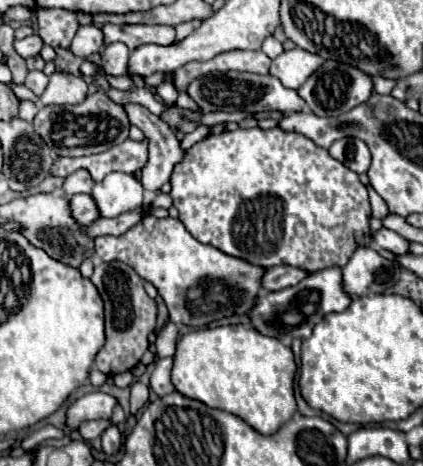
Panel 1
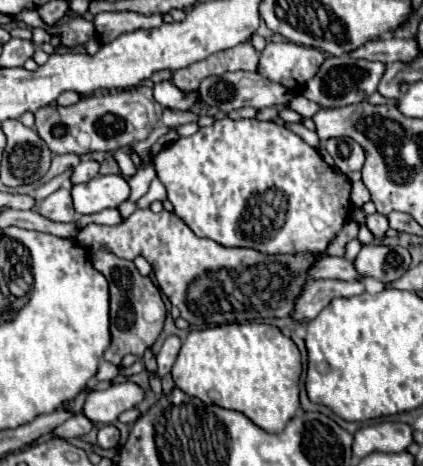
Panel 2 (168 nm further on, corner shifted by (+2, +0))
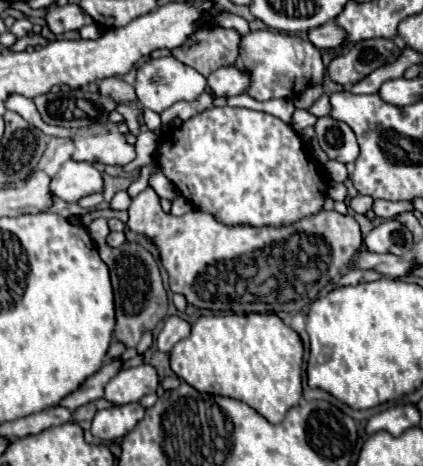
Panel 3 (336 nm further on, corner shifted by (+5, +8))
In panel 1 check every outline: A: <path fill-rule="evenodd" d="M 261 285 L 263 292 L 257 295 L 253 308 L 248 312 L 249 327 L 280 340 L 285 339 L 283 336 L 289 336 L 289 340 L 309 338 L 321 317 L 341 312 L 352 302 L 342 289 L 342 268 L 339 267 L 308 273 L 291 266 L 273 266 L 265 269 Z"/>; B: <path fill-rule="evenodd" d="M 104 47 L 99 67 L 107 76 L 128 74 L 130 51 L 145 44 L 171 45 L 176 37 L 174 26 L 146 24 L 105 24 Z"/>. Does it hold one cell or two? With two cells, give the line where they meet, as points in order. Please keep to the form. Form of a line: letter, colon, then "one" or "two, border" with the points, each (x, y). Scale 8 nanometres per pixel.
A: two, border (308, 273), (294, 285), (263, 292)
B: two, border (104, 45), (120, 41), (129, 51)

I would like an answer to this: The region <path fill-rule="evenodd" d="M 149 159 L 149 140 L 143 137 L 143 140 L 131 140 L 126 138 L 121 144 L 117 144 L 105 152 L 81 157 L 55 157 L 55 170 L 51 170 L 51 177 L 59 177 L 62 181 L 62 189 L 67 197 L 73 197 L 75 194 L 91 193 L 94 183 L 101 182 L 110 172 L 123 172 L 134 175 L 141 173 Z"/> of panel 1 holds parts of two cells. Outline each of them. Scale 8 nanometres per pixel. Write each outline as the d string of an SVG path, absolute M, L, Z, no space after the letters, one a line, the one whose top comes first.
M126 138L105 152L81 157L55 157L55 170L51 170L51 177L62 180L77 172L87 170L94 183L101 182L110 172L123 172L134 175L141 173L149 159L149 140L131 140Z
M77 170L67 176L62 181L62 189L67 197L73 197L75 194L91 193L94 188L94 182L87 170Z

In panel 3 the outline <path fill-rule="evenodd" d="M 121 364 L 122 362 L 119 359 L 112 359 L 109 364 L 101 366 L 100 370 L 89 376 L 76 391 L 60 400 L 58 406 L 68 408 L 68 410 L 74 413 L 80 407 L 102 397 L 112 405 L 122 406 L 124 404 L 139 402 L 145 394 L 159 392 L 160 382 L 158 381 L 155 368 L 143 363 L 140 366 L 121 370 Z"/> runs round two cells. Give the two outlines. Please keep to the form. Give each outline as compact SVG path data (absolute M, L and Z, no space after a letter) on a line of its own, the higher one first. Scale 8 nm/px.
M112 359L110 363L101 366L98 372L89 376L76 391L68 394L63 400L60 400L58 406L68 408L72 413L80 407L94 402L103 397L104 388L118 371L121 371L122 362L119 359Z
M148 364L123 369L108 381L103 398L116 406L139 402L145 394L159 392L158 380L156 369Z

